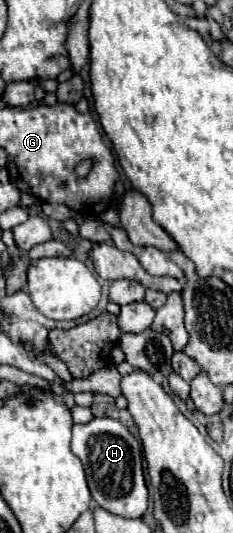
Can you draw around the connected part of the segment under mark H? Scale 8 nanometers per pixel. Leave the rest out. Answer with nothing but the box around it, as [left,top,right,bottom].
[72,417,148,517]

